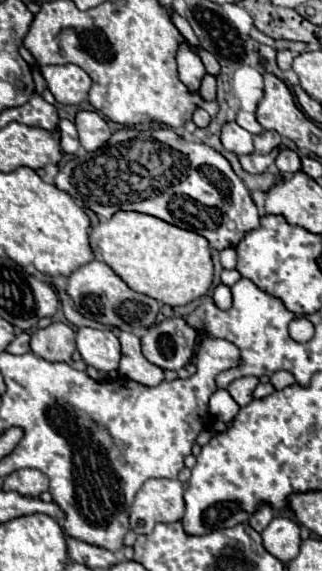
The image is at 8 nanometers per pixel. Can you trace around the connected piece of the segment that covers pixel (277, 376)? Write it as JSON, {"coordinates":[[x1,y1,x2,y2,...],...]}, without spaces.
{"coordinates":[[277,371,271,375,271,385,279,391,279,389,285,389,287,385,293,385,295,383,295,377,287,371]]}

